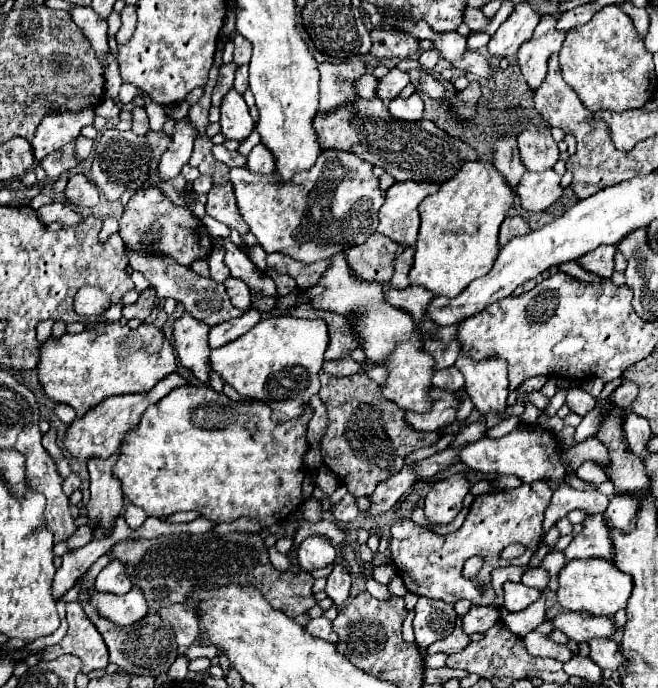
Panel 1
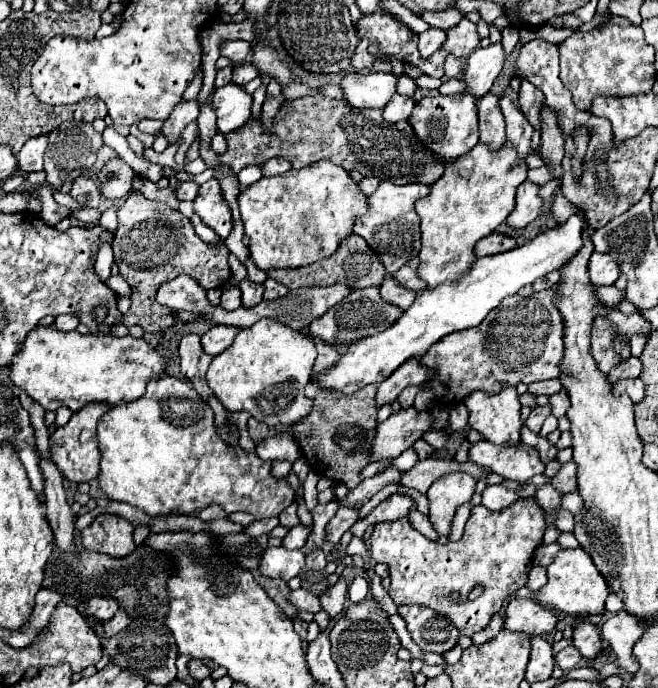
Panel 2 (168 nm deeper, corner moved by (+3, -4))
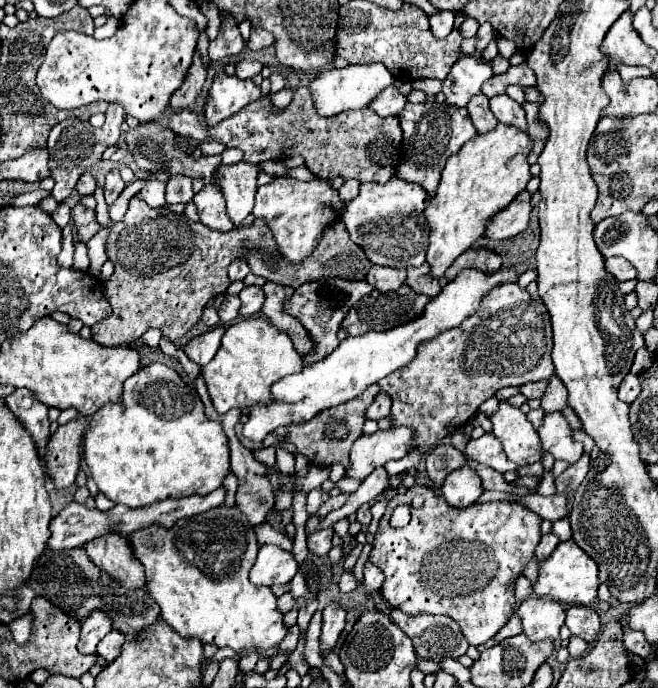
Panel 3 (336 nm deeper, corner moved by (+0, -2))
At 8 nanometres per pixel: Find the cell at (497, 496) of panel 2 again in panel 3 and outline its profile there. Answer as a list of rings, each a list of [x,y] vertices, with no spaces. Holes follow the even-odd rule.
[[[528,493],[528,495],[520,495],[518,497],[518,503],[528,507],[530,511],[538,513],[542,519],[548,519],[548,521],[558,521],[558,519],[564,519],[568,515],[568,509],[566,509],[566,497],[564,495],[550,495],[550,497],[542,497],[538,493]]]

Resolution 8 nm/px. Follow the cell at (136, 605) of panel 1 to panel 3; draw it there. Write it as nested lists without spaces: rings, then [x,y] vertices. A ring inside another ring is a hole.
[[[110,631],[100,643],[98,643],[98,655],[106,661],[112,663],[118,655],[120,655],[120,647],[126,643],[126,635],[122,635],[120,631]]]

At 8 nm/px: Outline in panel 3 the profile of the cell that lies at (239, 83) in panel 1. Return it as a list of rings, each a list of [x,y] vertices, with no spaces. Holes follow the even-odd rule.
[[[242,59],[236,63],[236,77],[238,79],[252,79],[254,75],[258,75],[262,71],[262,63],[258,61],[250,61],[250,59]]]

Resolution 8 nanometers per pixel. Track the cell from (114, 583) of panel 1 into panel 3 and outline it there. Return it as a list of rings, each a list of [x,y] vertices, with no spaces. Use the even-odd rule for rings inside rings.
[[[96,611],[94,615],[88,615],[88,619],[82,623],[82,633],[78,641],[80,653],[94,653],[98,641],[112,629],[110,619],[102,615],[102,611]]]

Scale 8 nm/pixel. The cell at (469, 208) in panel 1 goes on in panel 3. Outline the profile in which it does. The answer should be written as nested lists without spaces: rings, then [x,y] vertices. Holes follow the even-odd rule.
[[[498,123],[494,131],[468,141],[454,157],[448,159],[438,191],[424,211],[424,217],[430,225],[430,245],[426,259],[430,265],[430,275],[442,279],[452,261],[486,233],[490,219],[526,189],[526,183],[532,177],[528,171],[530,165],[526,161],[530,149],[532,139],[526,133]]]

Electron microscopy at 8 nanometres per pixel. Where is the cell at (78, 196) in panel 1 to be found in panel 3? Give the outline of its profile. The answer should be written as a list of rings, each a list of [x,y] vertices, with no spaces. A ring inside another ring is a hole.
[[[84,173],[76,183],[76,191],[80,195],[94,195],[94,189],[96,189],[96,179],[88,173]]]

